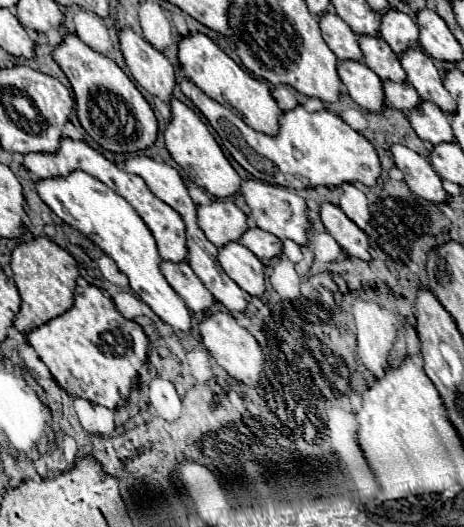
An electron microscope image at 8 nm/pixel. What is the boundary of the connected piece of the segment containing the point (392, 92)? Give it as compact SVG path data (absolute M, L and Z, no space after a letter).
M383 81L385 89L385 99L391 107L399 111L411 111L421 105L421 97L415 91L413 85L409 83L393 83L393 81Z

